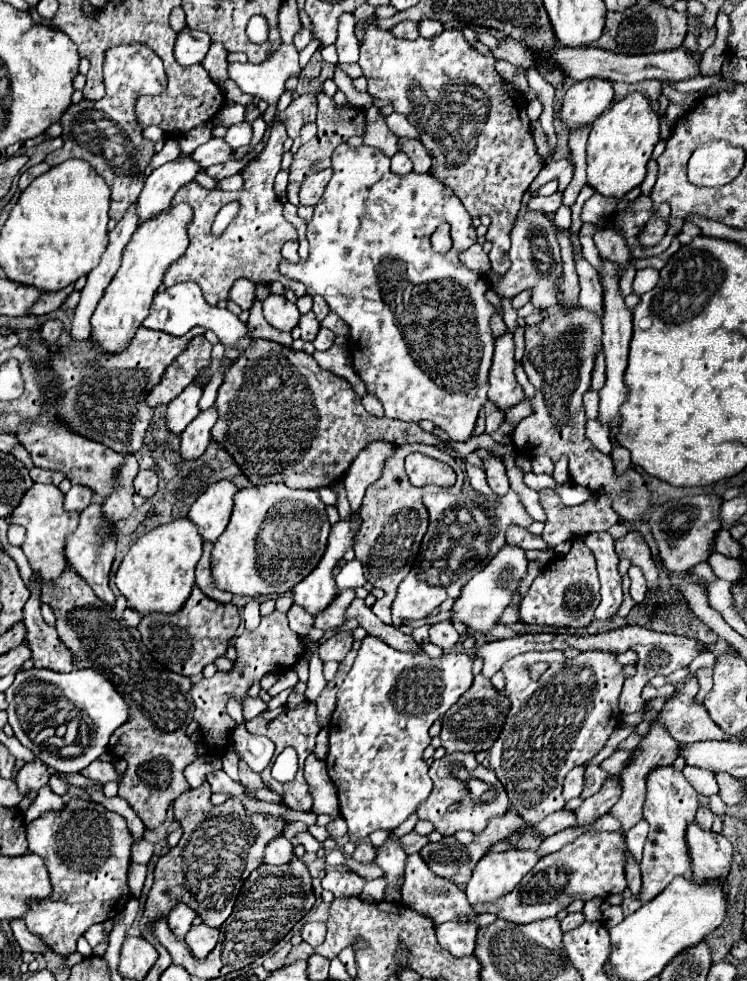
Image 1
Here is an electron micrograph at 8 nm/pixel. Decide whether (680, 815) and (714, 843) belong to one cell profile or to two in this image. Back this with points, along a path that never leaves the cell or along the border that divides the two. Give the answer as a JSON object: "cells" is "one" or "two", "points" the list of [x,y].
{"cells":"two","points":[[693,879],[691,863],[689,863],[688,849],[685,843],[685,831],[688,827],[688,824],[690,822],[695,821]]}

